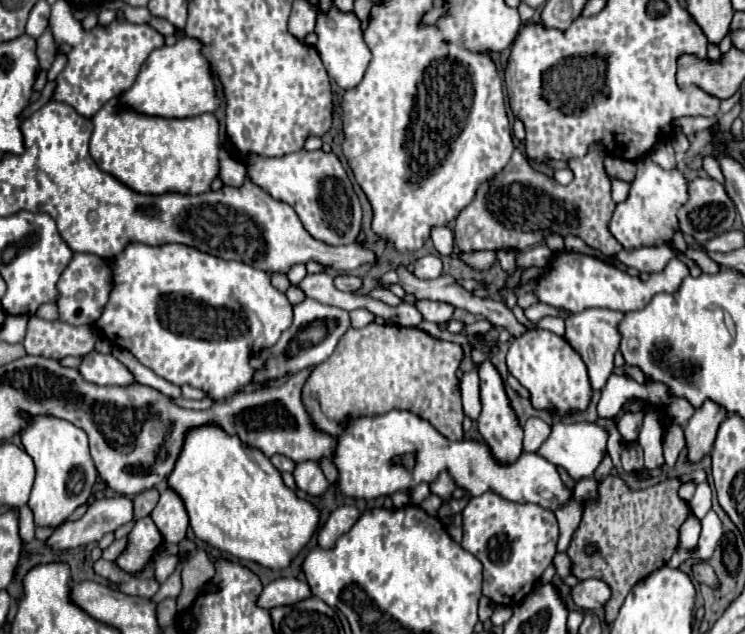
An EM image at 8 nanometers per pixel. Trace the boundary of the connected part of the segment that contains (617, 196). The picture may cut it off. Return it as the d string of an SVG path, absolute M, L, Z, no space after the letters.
M612 179L612 199L616 203L622 203L624 199L628 199L628 183Z

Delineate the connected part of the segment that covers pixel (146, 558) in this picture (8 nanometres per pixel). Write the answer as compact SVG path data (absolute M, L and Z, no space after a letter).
M150 517L136 521L126 539L126 549L116 557L116 565L126 573L142 571L164 543L162 533Z

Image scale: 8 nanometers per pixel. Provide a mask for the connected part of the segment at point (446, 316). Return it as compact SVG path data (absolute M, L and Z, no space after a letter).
M420 299L414 303L414 307L424 315L426 321L432 323L444 323L452 319L454 307L448 303L440 303L440 301L428 301L428 299Z

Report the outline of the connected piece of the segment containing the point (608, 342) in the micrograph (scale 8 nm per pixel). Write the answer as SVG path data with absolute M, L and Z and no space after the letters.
M588 309L588 311L574 313L574 315L566 317L566 335L564 335L564 339L582 357L582 361L588 369L588 377L590 377L594 393L604 389L608 377L612 375L614 353L618 351L618 345L620 345L618 323L622 321L622 317L624 317L624 313L612 311L612 309Z

